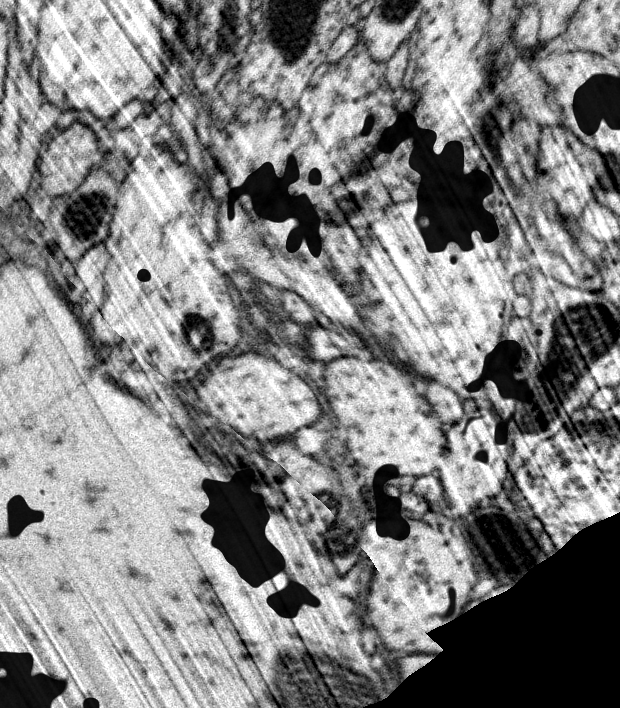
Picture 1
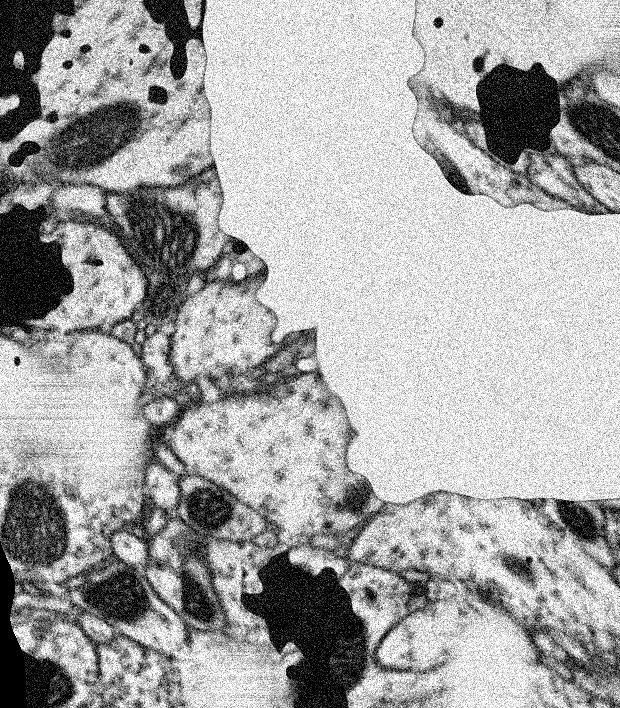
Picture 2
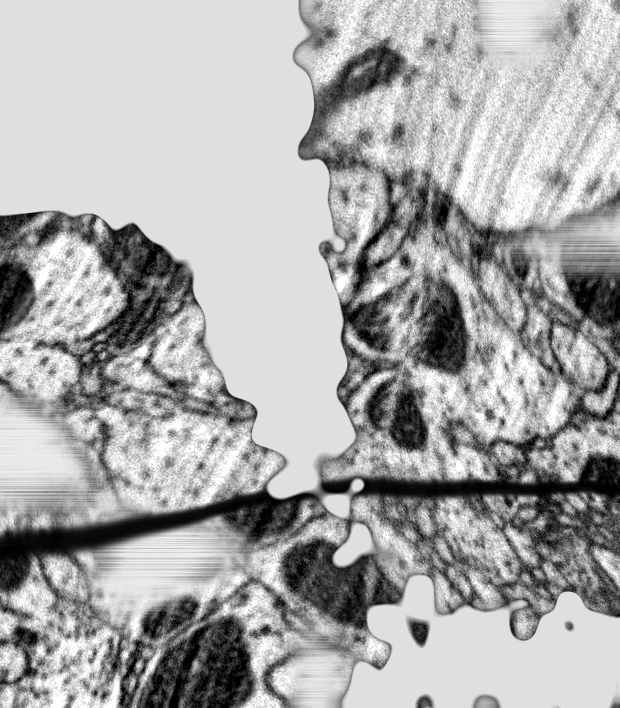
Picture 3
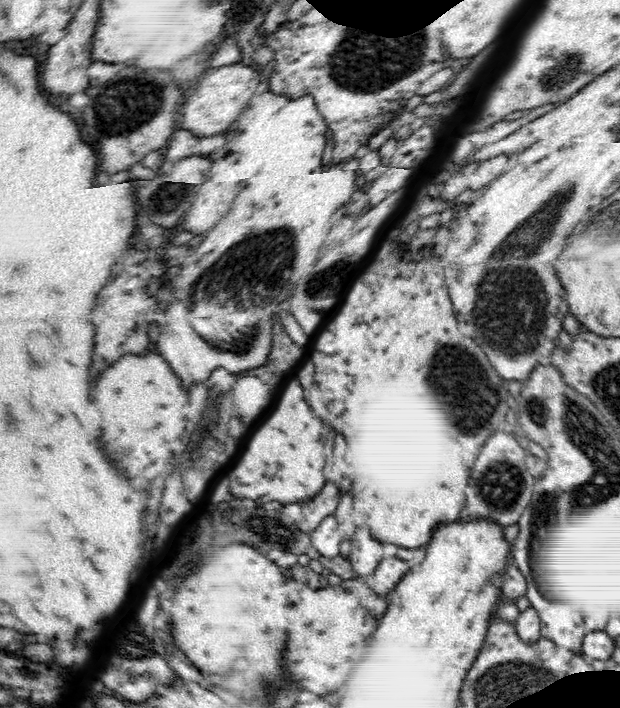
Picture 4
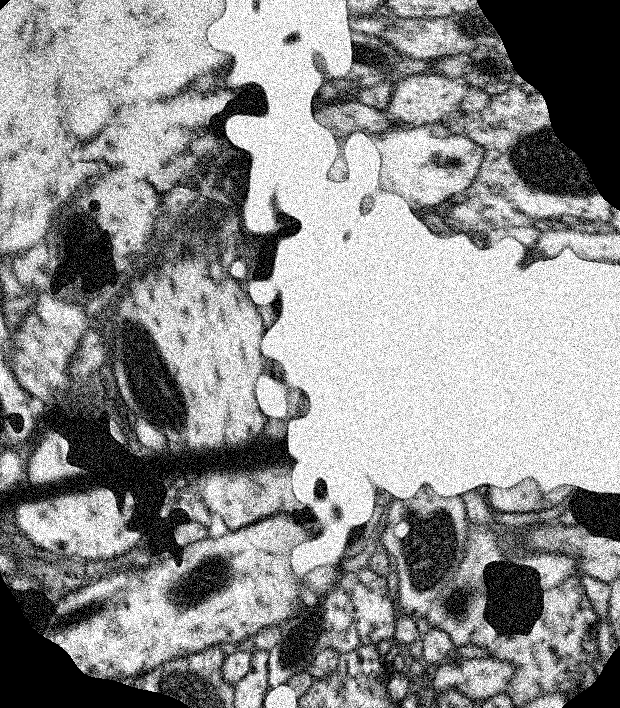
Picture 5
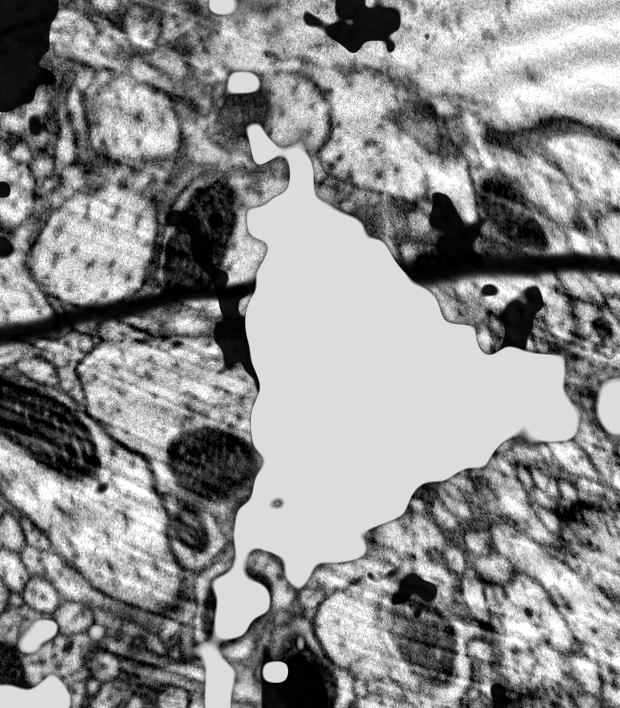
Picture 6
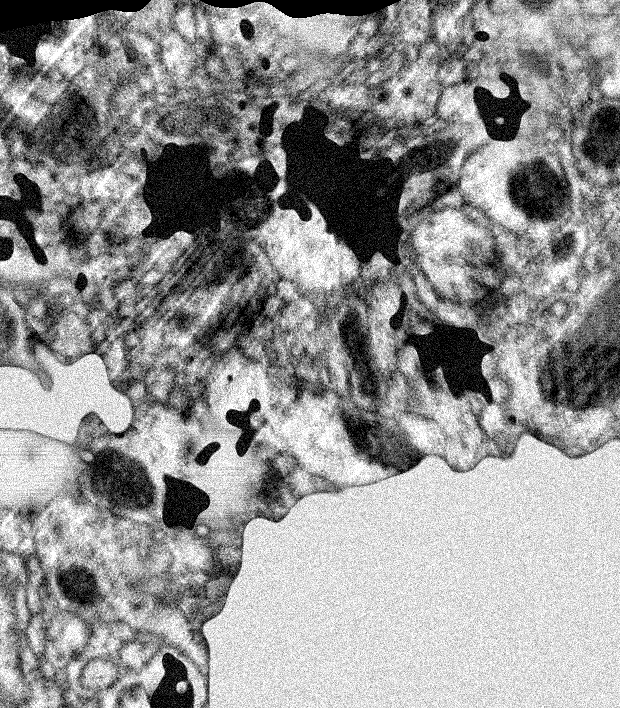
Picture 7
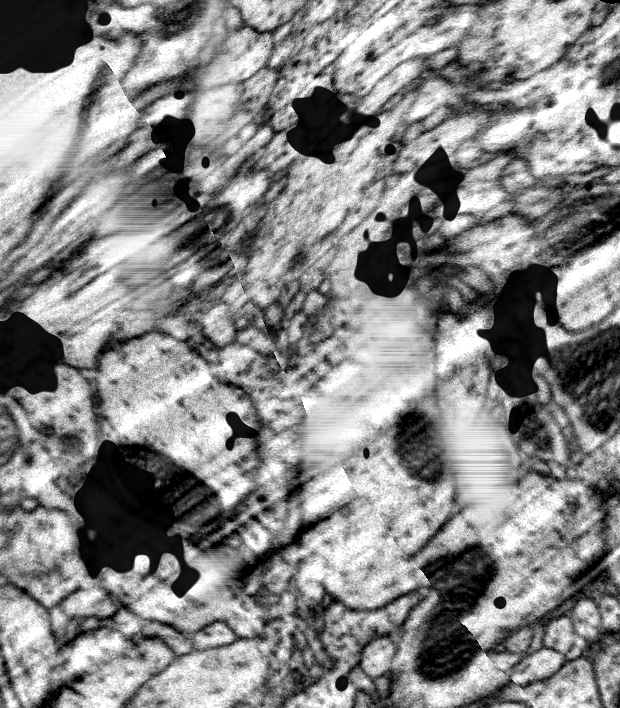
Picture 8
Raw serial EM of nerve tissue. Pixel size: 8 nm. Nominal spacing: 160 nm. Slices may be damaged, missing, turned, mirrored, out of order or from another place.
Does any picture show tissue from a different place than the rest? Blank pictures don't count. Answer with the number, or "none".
7

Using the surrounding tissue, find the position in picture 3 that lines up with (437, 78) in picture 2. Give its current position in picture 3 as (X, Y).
(448, 189)

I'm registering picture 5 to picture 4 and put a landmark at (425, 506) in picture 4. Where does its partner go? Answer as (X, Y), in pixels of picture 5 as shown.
(271, 501)

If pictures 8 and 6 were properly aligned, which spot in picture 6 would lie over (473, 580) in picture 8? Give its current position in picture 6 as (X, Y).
(77, 488)

